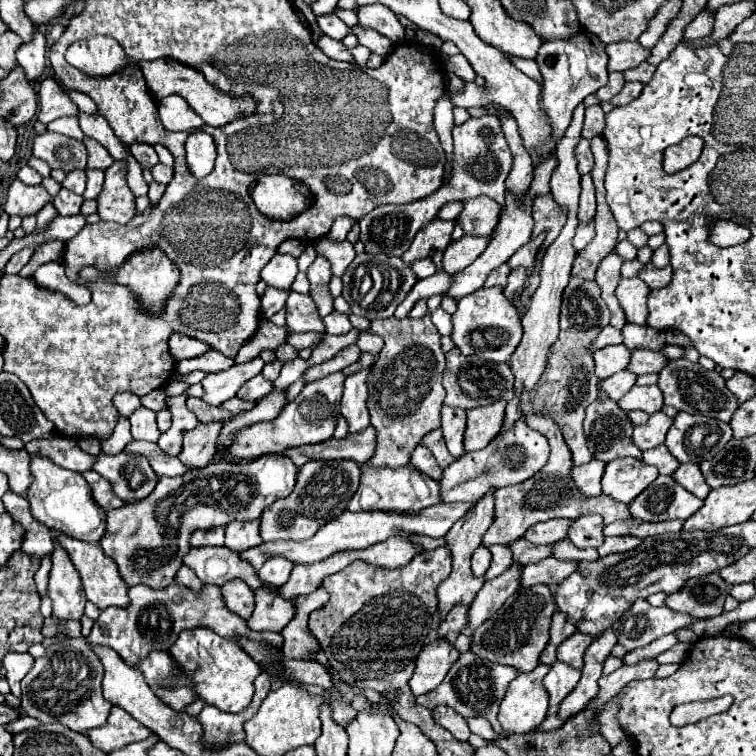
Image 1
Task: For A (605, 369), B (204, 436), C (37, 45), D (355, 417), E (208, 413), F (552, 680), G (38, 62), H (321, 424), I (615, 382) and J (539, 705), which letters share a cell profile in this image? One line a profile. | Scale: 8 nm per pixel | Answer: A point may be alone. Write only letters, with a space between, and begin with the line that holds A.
A
B
C G
D
E
F
H
I
J

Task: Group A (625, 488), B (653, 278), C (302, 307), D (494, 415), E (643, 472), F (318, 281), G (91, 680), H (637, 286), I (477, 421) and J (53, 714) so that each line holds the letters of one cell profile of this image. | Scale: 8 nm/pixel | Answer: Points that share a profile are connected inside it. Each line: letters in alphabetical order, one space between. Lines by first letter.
A E
B
C
D I
F
G J
H

